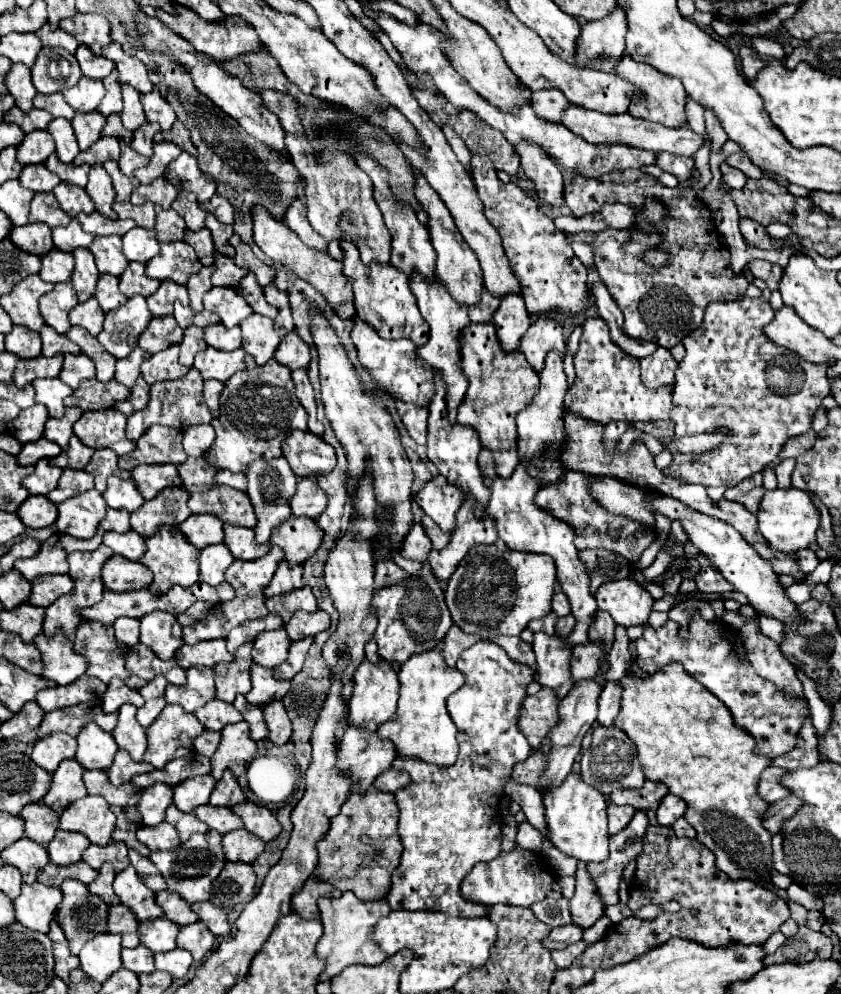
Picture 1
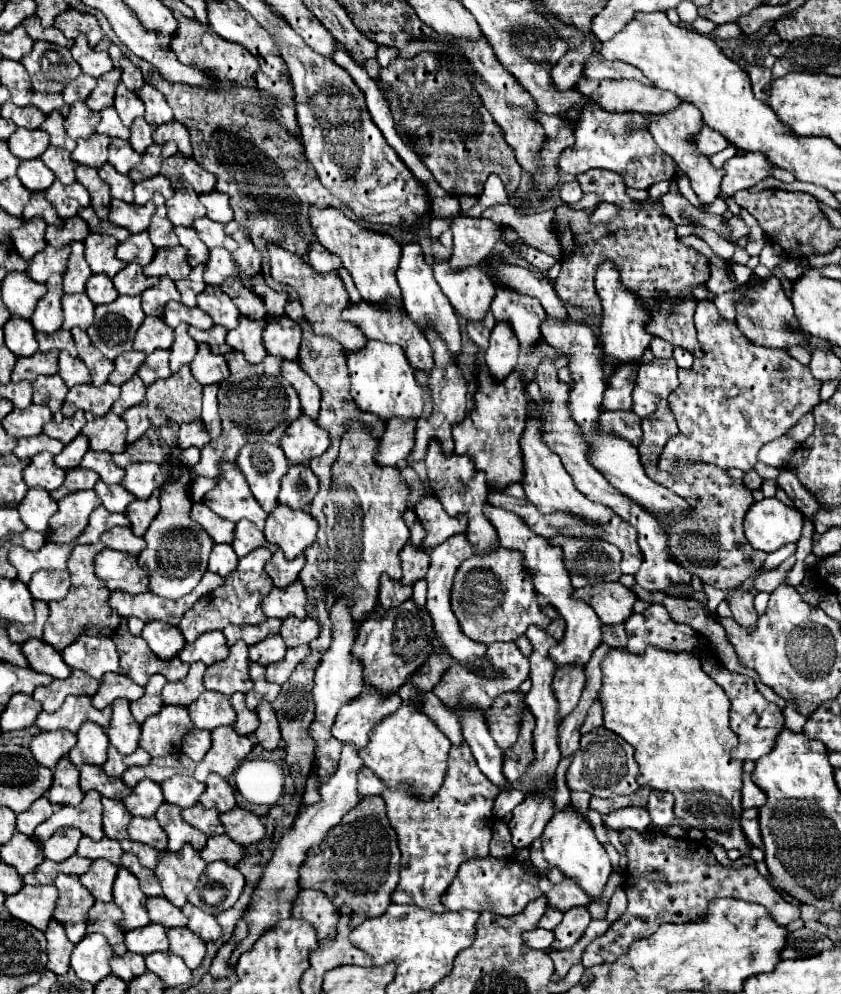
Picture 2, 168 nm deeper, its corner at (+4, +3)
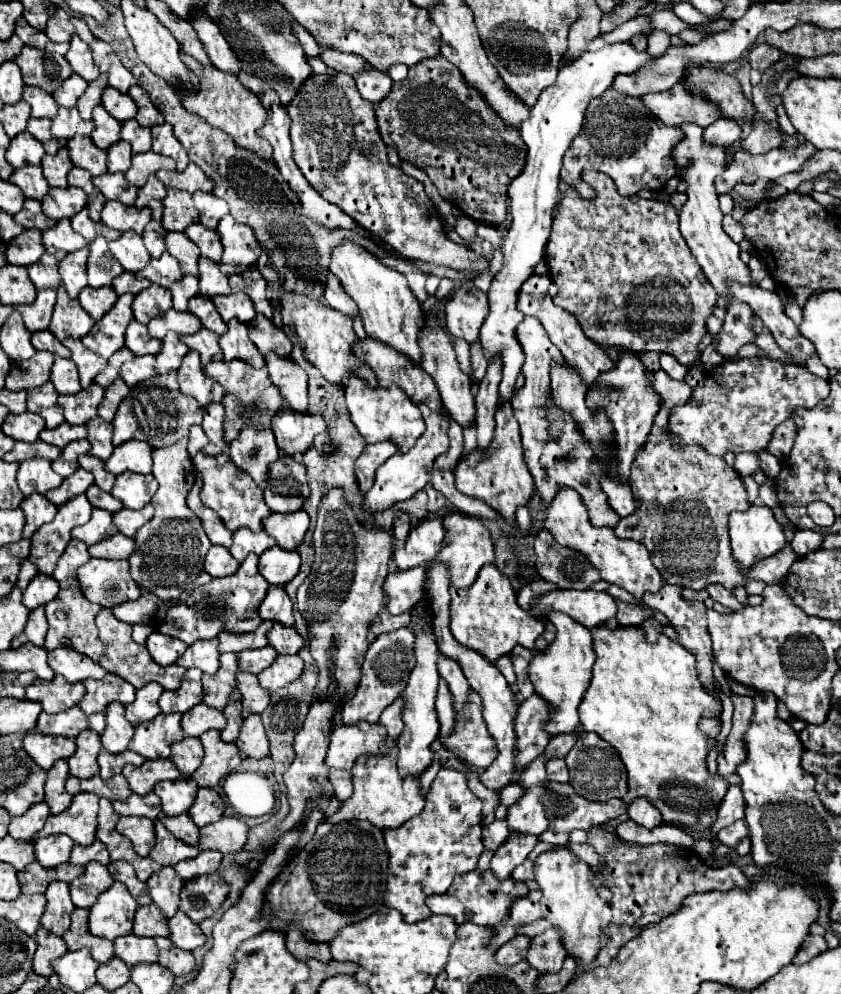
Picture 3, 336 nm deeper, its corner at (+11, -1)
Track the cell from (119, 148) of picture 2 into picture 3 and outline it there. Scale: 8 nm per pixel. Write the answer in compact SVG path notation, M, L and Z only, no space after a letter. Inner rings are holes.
M117 141L107 149L107 167L109 173L125 173L131 167L131 149L129 143Z

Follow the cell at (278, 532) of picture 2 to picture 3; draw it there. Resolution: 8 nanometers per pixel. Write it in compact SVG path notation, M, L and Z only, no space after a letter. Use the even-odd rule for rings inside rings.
M303 509L293 513L271 513L263 521L263 531L271 535L281 549L295 551L307 533L309 517Z

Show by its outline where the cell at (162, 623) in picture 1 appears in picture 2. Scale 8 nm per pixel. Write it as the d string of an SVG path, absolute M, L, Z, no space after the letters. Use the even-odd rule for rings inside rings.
M162 621L146 623L142 637L150 645L150 649L164 661L170 661L172 657L176 657L180 649L186 645L182 631L178 627L164 625Z

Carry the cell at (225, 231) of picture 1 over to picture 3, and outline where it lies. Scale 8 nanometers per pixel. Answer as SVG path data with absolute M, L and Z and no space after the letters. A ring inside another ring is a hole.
M193 223L193 225L189 225L189 229L185 229L185 235L201 249L203 257L209 257L209 259L213 259L217 263L221 261L223 245L217 231L205 229L201 223Z

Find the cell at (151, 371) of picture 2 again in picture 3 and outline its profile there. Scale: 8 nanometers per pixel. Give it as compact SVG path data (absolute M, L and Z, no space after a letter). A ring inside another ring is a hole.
M143 355L135 357L133 361L127 361L121 365L121 379L129 385L135 387L141 381L147 381L155 377L155 357L153 355Z

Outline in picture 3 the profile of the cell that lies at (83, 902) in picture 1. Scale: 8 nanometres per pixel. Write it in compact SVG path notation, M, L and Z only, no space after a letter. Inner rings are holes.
M53 881L47 891L47 905L45 905L45 913L43 913L43 927L51 933L55 933L57 937L63 937L63 933L69 929L71 925L71 913L75 909L73 901L71 901L71 893L69 893L69 885L65 881Z

